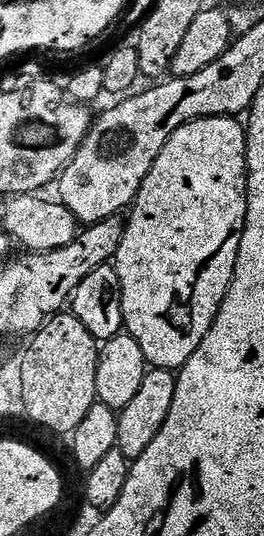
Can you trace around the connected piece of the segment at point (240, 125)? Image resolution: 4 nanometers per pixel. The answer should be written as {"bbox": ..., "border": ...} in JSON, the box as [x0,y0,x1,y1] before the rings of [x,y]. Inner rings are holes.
{"bbox":[114,118,248,371],"border":[[[196,118],[192,122],[182,124],[178,132],[162,148],[158,160],[154,160],[154,168],[142,180],[142,188],[136,193],[136,201],[132,203],[126,214],[122,244],[118,248],[114,265],[118,272],[118,280],[122,284],[122,312],[124,313],[124,330],[138,340],[138,348],[142,348],[142,356],[146,356],[149,367],[158,370],[179,371],[198,352],[198,344],[210,332],[222,304],[226,300],[226,292],[234,280],[234,268],[238,260],[238,248],[242,244],[242,232],[246,228],[246,208],[248,207],[248,131],[243,121],[235,118]]]}

